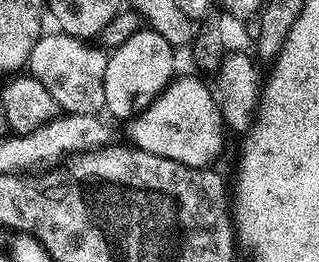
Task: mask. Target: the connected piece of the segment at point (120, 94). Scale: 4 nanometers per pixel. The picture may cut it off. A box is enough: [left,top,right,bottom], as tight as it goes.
[104,30,176,122]

